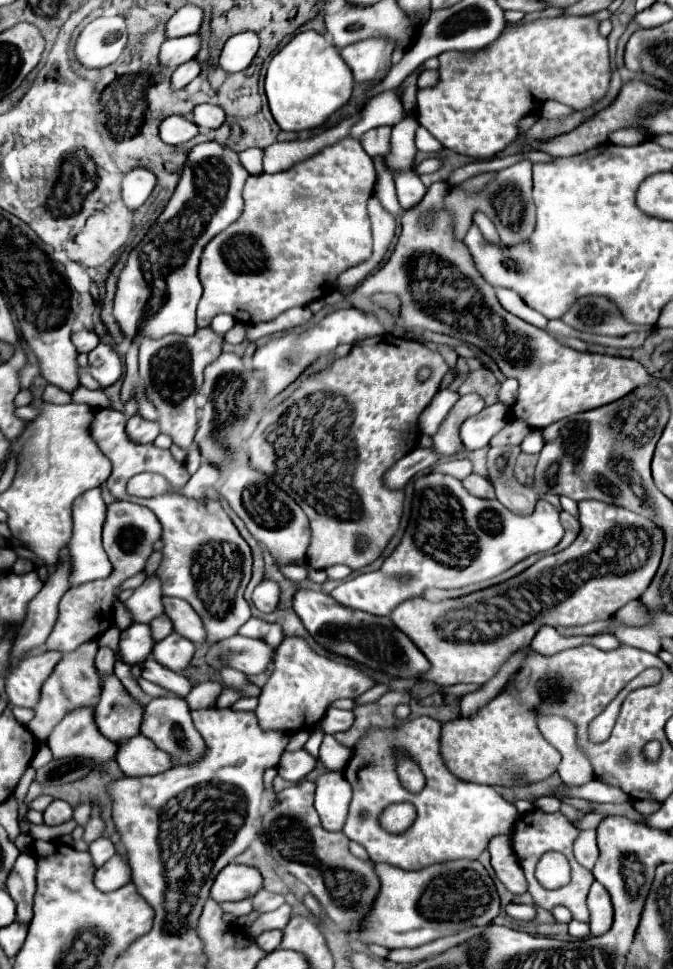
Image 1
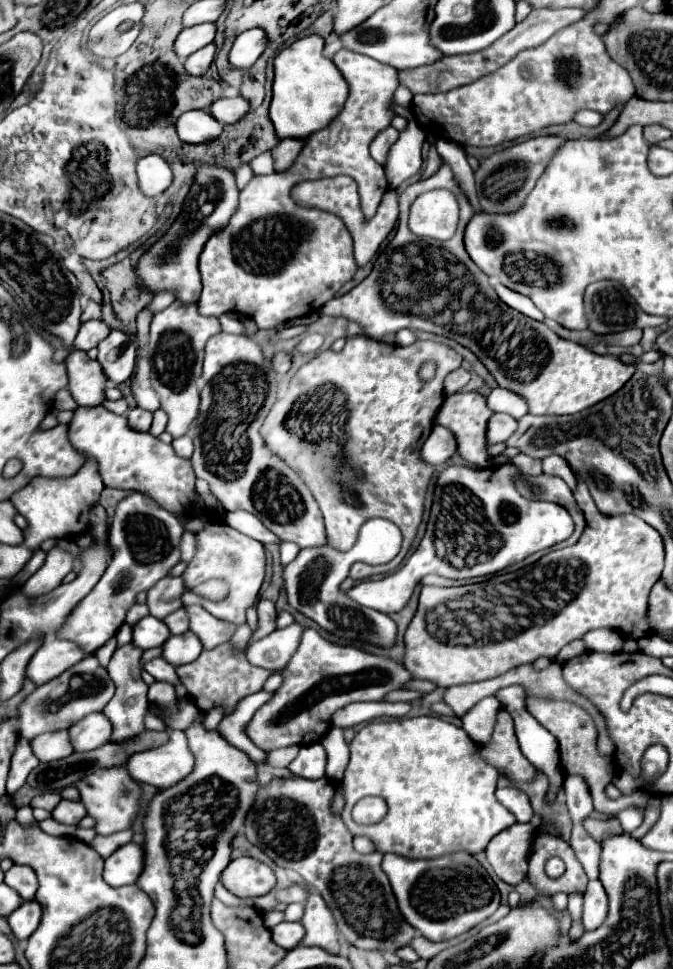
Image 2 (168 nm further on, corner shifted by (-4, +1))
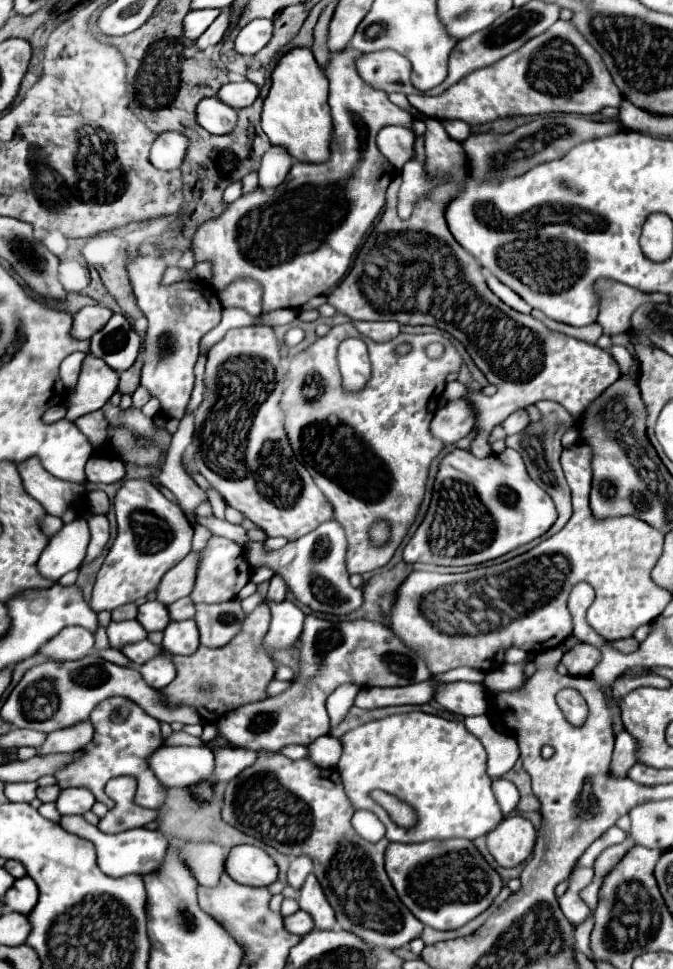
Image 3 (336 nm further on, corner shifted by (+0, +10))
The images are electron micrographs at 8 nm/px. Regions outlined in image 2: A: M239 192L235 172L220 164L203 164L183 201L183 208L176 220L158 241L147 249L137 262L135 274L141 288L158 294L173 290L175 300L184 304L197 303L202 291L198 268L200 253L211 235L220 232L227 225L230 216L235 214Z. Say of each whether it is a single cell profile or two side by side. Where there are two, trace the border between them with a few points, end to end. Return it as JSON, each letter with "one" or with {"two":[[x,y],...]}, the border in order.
{"A":"one"}

